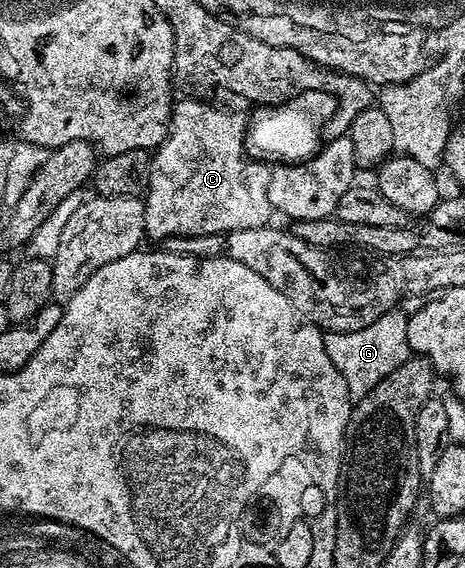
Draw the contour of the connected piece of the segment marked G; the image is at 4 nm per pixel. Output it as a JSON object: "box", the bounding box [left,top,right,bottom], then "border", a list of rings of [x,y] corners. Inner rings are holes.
{"box":[324,311,411,398],"border":[[[391,311],[380,315],[376,323],[364,327],[360,331],[351,333],[326,333],[324,336],[324,347],[328,351],[328,359],[344,375],[344,383],[348,387],[351,398],[363,397],[384,375],[392,375],[400,363],[404,363],[411,357],[410,344],[408,343],[408,317],[404,312]]]}

